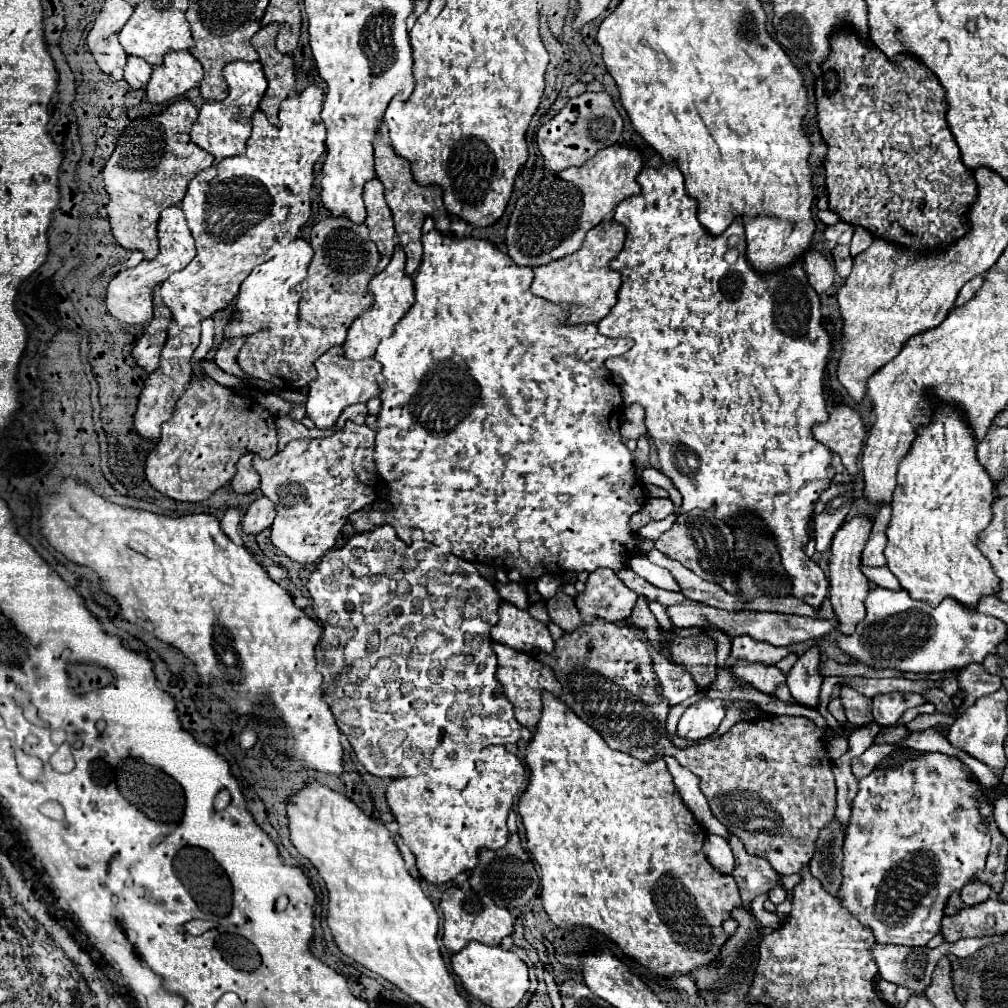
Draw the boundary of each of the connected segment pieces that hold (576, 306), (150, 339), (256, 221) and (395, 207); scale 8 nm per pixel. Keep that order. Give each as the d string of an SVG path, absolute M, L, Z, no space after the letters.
M614 218L600 222L586 234L584 244L574 254L568 254L556 262L534 268L532 294L546 298L554 304L568 304L570 318L568 324L594 323L608 314L608 310L616 304L616 292L620 288L620 272L610 268L610 262L618 256L622 244L626 240L626 228L616 224Z
M156 312L154 322L142 334L142 338L138 340L138 344L134 346L134 352L132 352L132 358L136 360L136 364L140 364L140 368L144 368L148 374L154 372L154 368L158 366L160 350L162 350L162 346L166 342L166 330L164 328L158 328L158 320L160 320L160 316Z
M318 86L306 88L296 98L286 98L280 106L280 126L272 126L264 112L254 114L254 128L240 156L226 158L202 170L188 186L182 200L182 212L196 240L196 258L162 284L164 304L172 312L172 320L180 326L196 326L216 312L222 312L236 298L244 278L262 262L270 260L270 250L286 246L298 238L300 228L310 218L310 190L314 182L314 164L324 152L326 128L320 120L324 94Z
M378 134L374 144L376 144L374 146L374 150L376 150L376 176L384 184L384 196L386 196L386 202L388 202L390 210L392 210L398 244L406 252L406 274L414 276L414 272L418 270L418 266L422 262L420 236L422 236L422 224L424 224L426 216L436 220L434 224L436 224L436 230L440 234L450 234L450 216L446 214L446 208L442 204L442 190L438 186L420 186L420 184L416 184L414 178L412 178L408 160L400 158L392 150L392 146L388 144L386 134Z

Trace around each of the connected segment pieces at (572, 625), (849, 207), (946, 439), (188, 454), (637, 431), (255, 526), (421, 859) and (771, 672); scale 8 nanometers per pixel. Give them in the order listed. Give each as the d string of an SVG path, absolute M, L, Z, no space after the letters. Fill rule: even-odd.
M558 594L556 598L546 602L546 608L548 608L552 622L558 624L564 632L574 632L576 628L580 628L582 618L580 618L580 612L570 596Z
M838 30L836 36L832 36L832 52L828 60L820 66L820 76L816 80L816 108L818 108L818 124L820 134L828 144L828 154L824 160L826 168L826 188L828 188L828 210L836 212L842 222L848 222L852 226L866 228L874 238L876 236L888 236L888 240L896 240L896 244L904 244L906 248L944 248L948 240L956 240L956 236L964 234L964 216L968 214L968 208L972 208L972 200L976 200L976 180L974 174L964 166L960 148L948 128L946 122L946 110L948 104L944 100L944 90L940 84L936 84L936 76L922 66L912 56L898 56L896 60L888 60L876 46L864 44L858 36L854 36L850 30Z
M938 408L932 422L924 428L920 428L920 434L916 436L908 456L900 462L898 466L898 488L894 490L894 498L892 498L892 520L890 520L890 526L886 530L886 536L888 536L888 544L884 548L884 556L888 560L888 568L890 572L898 578L900 586L916 600L922 600L922 602L928 602L932 608L936 604L940 604L944 598L954 598L956 602L960 602L962 606L966 608L976 608L980 598L982 596L996 596L998 590L1000 590L1000 578L994 576L994 570L992 570L992 564L990 560L978 550L978 536L980 532L990 524L992 520L992 502L994 502L994 484L990 480L990 476L986 474L986 470L978 464L976 460L976 440L972 436L972 430L968 424L964 424L964 416L960 416L960 412L956 408Z
M212 378L200 382L192 380L188 390L180 396L174 414L168 422L162 424L162 436L156 448L146 458L146 478L164 496L180 502L202 502L208 500L218 488L222 488L236 474L236 462L242 454L258 454L262 458L274 456L276 448L276 418L264 410L260 404L238 396L226 386L220 386Z
M630 404L624 410L624 418L622 418L622 428L620 434L626 440L638 440L640 436L646 436L646 424L644 424L644 408L640 404Z
M260 496L258 500L254 500L246 514L244 514L244 520L242 520L242 530L246 534L260 534L262 530L266 530L272 520L274 520L274 504L266 498L266 496Z
M496 746L494 750L480 754L480 762L468 762L468 758L462 758L462 762L458 760L454 778L450 778L448 768L444 768L440 782L430 786L430 798L428 786L410 786L408 778L406 786L388 786L388 808L396 816L402 842L416 858L420 876L430 884L450 882L460 872L476 868L482 848L502 848L508 842L506 818L514 804L514 796L522 790L524 782L526 770L522 762L506 752L504 746Z
M738 660L732 666L732 674L752 684L756 690L764 694L772 694L772 690L786 680L786 674L782 674L776 666L764 666L764 664L752 664L746 660Z

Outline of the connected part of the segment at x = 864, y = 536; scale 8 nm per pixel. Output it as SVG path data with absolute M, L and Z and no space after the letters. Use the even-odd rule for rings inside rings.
M856 516L850 522L846 522L834 536L832 546L830 546L830 604L834 610L834 616L838 620L838 630L842 634L852 634L856 624L864 620L866 610L864 610L864 598L868 594L868 578L860 572L860 554L862 548L870 536L872 522L866 516Z

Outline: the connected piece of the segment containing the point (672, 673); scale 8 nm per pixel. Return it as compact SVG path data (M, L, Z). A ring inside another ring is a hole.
M646 640L650 654L654 656L654 672L660 680L660 692L664 698L668 698L670 706L684 702L686 698L694 696L698 692L698 684L694 682L692 674L680 668L678 664L668 662L660 652L652 648L652 644Z

